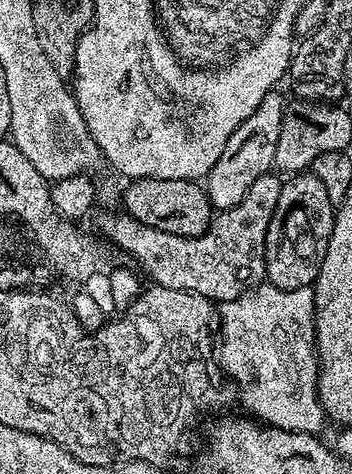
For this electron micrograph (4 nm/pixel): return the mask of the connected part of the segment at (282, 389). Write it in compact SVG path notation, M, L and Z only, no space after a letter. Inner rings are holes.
M256 284L242 296L219 303L218 361L238 395L238 402L253 419L290 432L321 433L326 415L316 391L320 368L316 356L316 291L312 286L283 290L271 284Z

